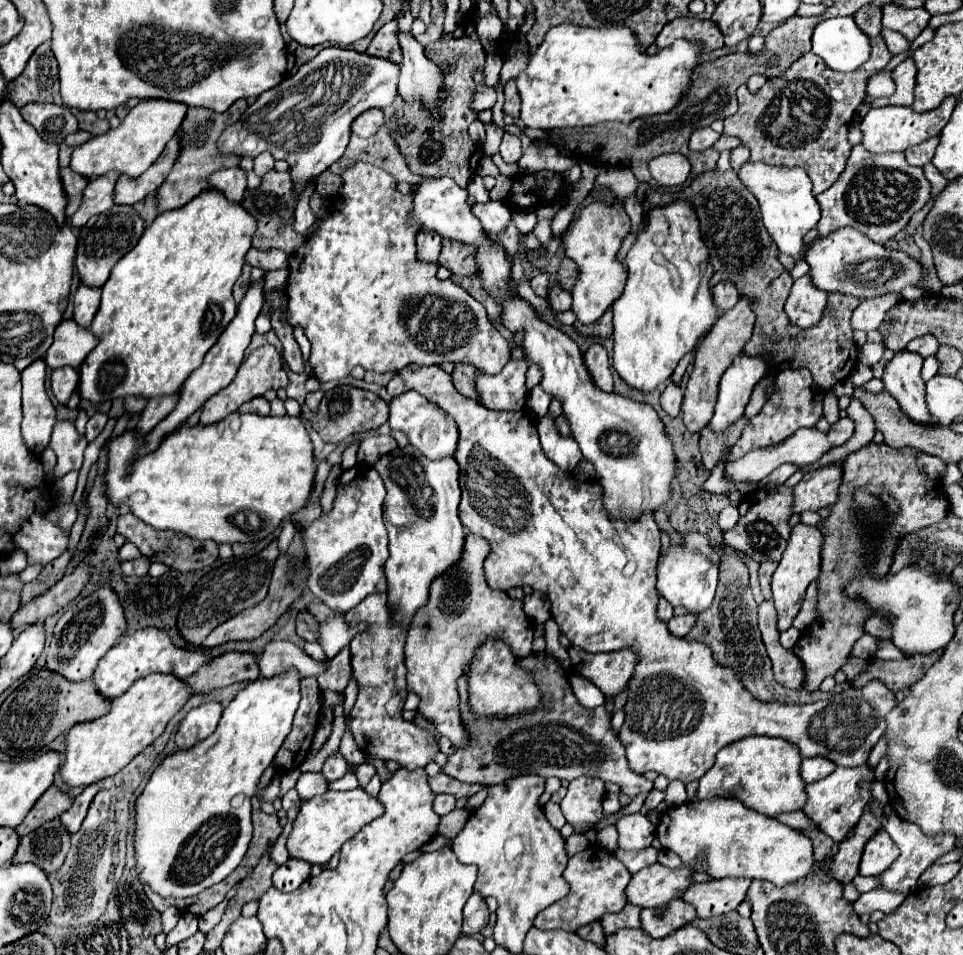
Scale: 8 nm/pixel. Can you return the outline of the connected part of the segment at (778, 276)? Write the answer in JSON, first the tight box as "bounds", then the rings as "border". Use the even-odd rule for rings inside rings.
{"bounds":[636,169,860,391],"border":[[[732,169],[726,173],[708,171],[704,175],[698,175],[692,181],[692,185],[680,193],[662,193],[646,183],[640,183],[636,197],[644,213],[650,213],[652,209],[662,205],[670,205],[676,199],[686,199],[694,205],[694,211],[700,221],[702,239],[710,251],[710,263],[714,267],[710,285],[716,287],[716,283],[720,283],[722,279],[732,281],[732,285],[738,287],[740,295],[750,301],[750,307],[756,313],[756,327],[750,339],[756,341],[756,345],[748,343],[748,347],[744,349],[746,355],[768,357],[768,363],[776,371],[782,371],[786,367],[806,367],[812,371],[816,385],[826,391],[828,387],[832,389],[838,381],[852,375],[858,363],[858,347],[850,335],[852,331],[850,315],[860,305],[860,301],[852,295],[829,293],[824,317],[816,327],[800,329],[788,321],[784,303],[794,281],[790,273],[780,265],[778,247],[776,243],[772,243],[766,227],[760,223],[758,199],[740,183],[738,175]],[[838,329],[840,329],[840,347],[838,347]]]}

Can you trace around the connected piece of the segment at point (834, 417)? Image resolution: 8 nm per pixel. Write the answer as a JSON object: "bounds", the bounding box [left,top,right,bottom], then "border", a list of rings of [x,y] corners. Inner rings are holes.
{"bounds":[824,391,838,423],"border":[[[830,391],[824,397],[824,417],[828,419],[828,423],[836,423],[838,421],[838,397],[834,393],[830,393]]]}

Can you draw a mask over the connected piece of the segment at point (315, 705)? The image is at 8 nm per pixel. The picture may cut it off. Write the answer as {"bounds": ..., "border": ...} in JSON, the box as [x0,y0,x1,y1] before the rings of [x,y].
{"bounds":[272,677,322,773],"border":[[[314,677],[302,679],[300,693],[302,693],[302,701],[296,711],[292,731],[272,761],[272,767],[280,769],[284,773],[294,771],[302,765],[304,757],[310,751],[310,743],[312,743],[312,737],[318,729],[318,723],[320,723],[322,691],[318,687],[318,681]]]}

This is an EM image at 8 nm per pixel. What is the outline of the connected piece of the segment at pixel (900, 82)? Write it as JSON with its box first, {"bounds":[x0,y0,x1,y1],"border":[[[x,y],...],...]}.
{"bounds":[872,59,916,107],"border":[[[904,59],[894,71],[892,79],[896,81],[896,93],[892,97],[880,97],[872,101],[872,107],[884,107],[884,105],[906,105],[910,107],[914,103],[914,83],[916,83],[916,63],[914,59]]]}

